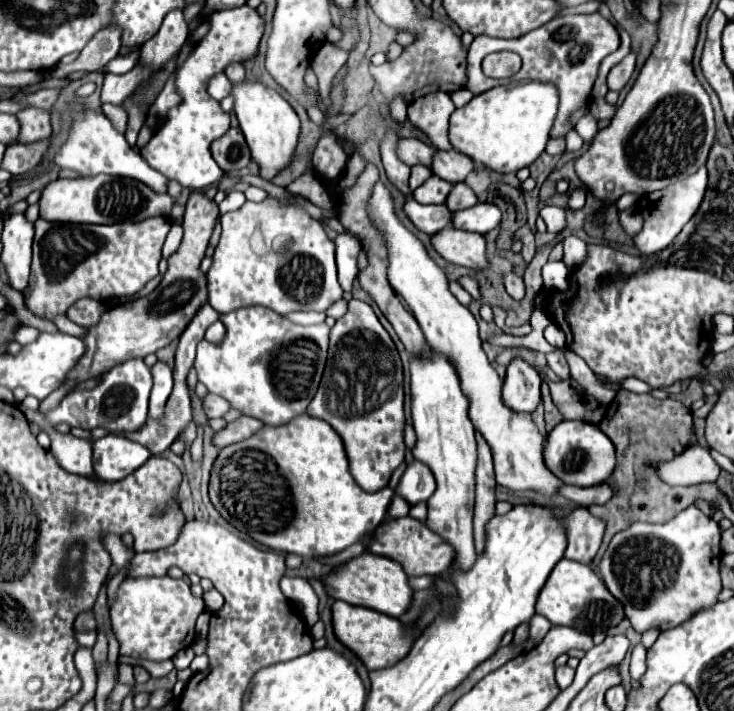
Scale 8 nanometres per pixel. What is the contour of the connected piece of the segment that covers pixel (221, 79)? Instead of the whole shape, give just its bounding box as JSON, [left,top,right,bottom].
[208,73,232,101]

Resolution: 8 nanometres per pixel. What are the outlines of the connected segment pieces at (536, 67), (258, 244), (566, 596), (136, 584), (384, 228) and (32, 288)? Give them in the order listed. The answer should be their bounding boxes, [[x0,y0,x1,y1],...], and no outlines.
[[468,13,620,137],[206,197,342,315],[536,559,624,633],[110,575,204,661],[366,181,564,497],[24,217,170,319]]

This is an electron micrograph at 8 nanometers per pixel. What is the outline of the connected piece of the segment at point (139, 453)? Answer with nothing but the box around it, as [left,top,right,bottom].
[92,435,148,481]

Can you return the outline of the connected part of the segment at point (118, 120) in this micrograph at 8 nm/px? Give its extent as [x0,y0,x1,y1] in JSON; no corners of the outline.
[102,103,128,133]

